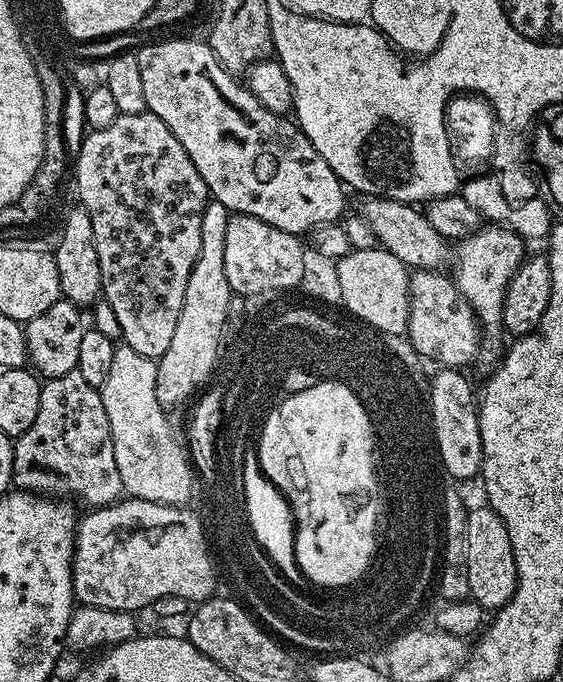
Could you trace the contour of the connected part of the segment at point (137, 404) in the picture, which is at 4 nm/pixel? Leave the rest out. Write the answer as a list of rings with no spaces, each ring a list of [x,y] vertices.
[[[117,343],[110,374],[99,388],[100,397],[106,406],[106,418],[110,418],[114,462],[118,462],[124,492],[137,500],[184,506],[192,496],[194,468],[189,460],[181,460],[178,436],[172,433],[169,417],[158,402],[156,366],[157,361],[130,350],[128,344]]]

